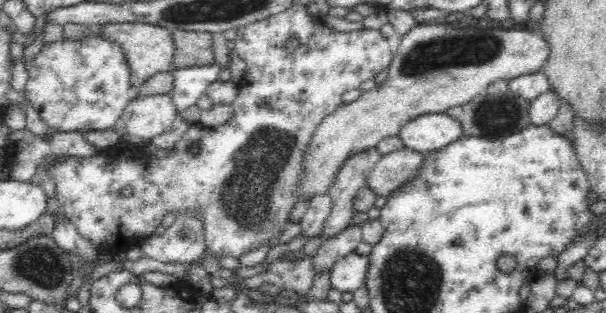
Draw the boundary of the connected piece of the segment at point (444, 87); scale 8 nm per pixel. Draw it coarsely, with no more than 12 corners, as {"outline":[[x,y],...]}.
{"outline":[[538,29],[402,35],[388,76],[317,126],[300,199],[414,117],[541,71]]}

